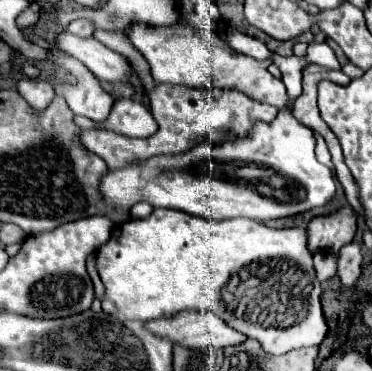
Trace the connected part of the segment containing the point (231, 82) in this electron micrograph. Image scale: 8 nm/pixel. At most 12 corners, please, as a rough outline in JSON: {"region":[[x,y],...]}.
{"region":[[184,24],[132,26],[156,84],[238,90],[280,110],[270,59]]}

